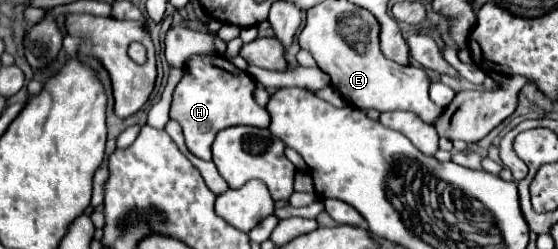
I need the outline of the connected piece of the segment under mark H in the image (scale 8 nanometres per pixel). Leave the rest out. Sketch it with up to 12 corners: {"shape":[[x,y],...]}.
{"shape":[[220,56],[188,58],[170,116],[188,150],[212,160],[214,136],[268,128],[256,84]]}

